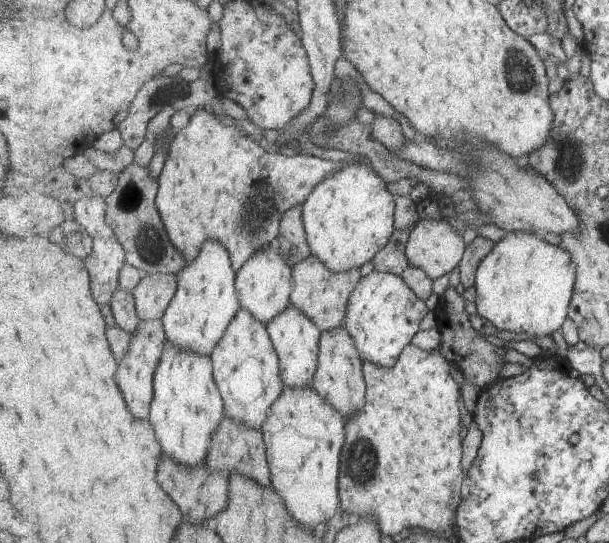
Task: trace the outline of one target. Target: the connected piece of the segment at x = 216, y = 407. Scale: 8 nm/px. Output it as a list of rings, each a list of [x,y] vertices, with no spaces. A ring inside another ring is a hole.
[[[166,339],[154,386],[155,400],[149,422],[157,428],[163,450],[181,460],[181,464],[192,467],[205,464],[212,438],[226,414],[224,397],[214,377],[212,355],[200,355]]]

